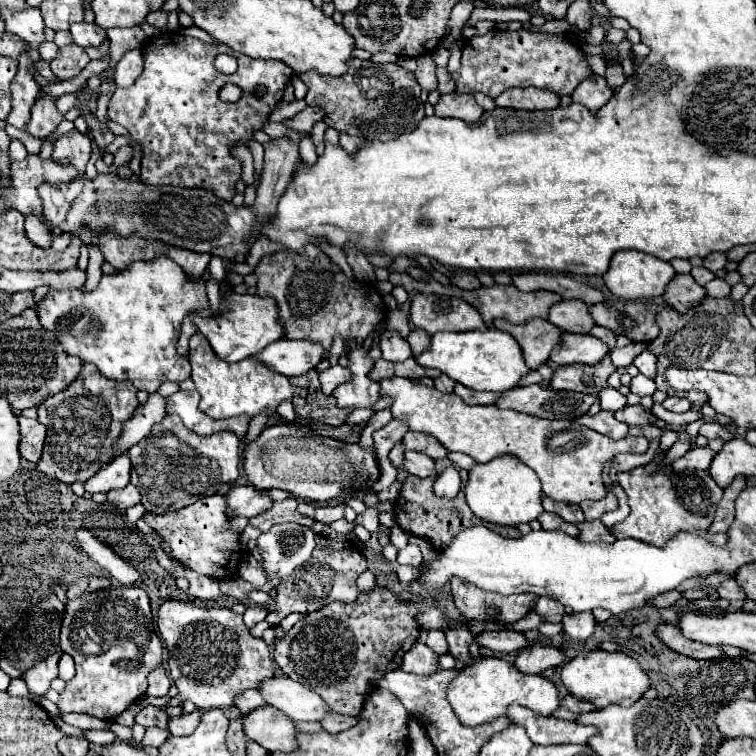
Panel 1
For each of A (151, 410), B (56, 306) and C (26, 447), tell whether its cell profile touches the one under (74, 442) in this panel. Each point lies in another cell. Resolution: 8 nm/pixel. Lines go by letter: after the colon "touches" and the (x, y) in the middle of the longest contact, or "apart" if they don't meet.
A: touches (122, 427)
B: touches (110, 377)
C: touches (44, 439)

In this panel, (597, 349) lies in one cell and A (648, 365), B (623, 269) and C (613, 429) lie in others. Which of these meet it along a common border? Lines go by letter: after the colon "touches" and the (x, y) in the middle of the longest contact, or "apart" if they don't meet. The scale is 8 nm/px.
A: apart
B: apart
C: apart

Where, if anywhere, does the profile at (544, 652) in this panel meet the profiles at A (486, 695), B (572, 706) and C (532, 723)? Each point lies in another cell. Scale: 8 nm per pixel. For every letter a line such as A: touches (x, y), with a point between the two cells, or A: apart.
A: touches (523, 672)
B: apart
C: apart

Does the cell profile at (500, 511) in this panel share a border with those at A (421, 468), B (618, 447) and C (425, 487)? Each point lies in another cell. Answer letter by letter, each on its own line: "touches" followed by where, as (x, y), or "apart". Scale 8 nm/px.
A: apart
B: touches (523, 463)
C: touches (471, 509)

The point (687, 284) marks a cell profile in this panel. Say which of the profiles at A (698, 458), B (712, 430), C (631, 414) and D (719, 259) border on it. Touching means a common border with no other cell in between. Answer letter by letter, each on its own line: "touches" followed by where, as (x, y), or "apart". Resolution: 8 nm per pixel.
A: apart
B: apart
C: apart
D: apart

